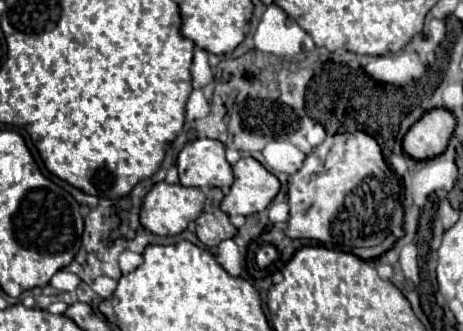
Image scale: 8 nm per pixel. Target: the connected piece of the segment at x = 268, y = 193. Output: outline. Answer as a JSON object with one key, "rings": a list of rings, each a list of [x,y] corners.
{"rings":[[[252,156],[240,158],[234,166],[234,184],[224,196],[220,208],[228,214],[256,214],[262,212],[278,194],[280,182]]]}

